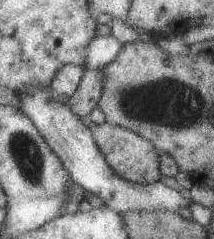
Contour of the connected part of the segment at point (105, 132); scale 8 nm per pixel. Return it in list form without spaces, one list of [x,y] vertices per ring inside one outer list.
[[[87,121],[89,129],[93,131],[95,139],[99,143],[109,165],[115,169],[115,173],[125,177],[129,181],[140,184],[154,184],[161,179],[161,152],[153,145],[153,141],[139,135],[136,131],[118,125],[111,125],[109,122],[95,125]]]

